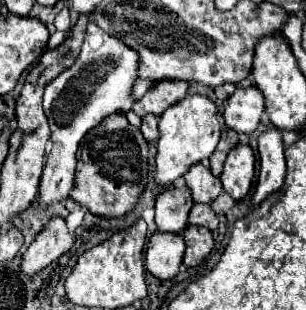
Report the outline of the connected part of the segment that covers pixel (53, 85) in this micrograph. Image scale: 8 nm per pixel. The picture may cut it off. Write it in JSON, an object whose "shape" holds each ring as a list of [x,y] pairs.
{"shape":[[[93,20],[87,22],[85,42],[77,62],[61,72],[55,80],[45,86],[43,108],[51,126],[51,152],[47,156],[47,166],[43,170],[39,186],[39,208],[45,210],[55,202],[71,198],[73,178],[75,178],[75,154],[83,136],[95,128],[103,118],[123,112],[127,114],[133,106],[131,86],[137,72],[137,52],[119,42],[117,38],[105,34]]]}

